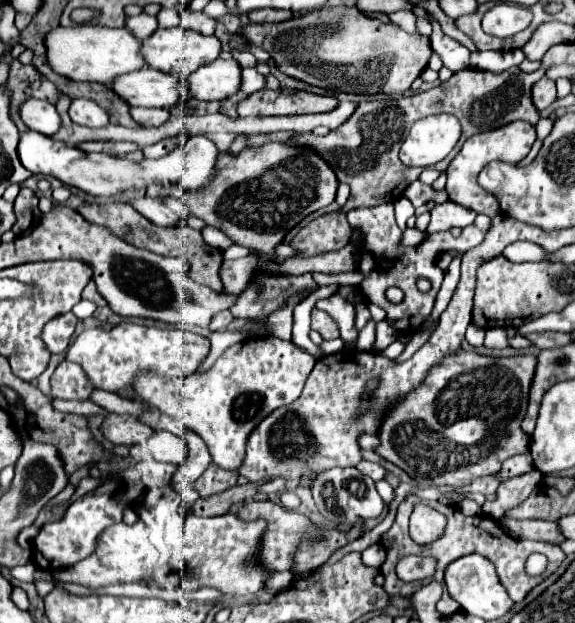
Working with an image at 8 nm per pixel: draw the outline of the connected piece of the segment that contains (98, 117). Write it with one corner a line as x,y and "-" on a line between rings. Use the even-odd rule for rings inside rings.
74,98
68,114
72,118
72,122
82,124
82,126
92,126
92,128
100,128
108,124
108,114
104,112
104,108
100,108
96,102
86,100
86,98

